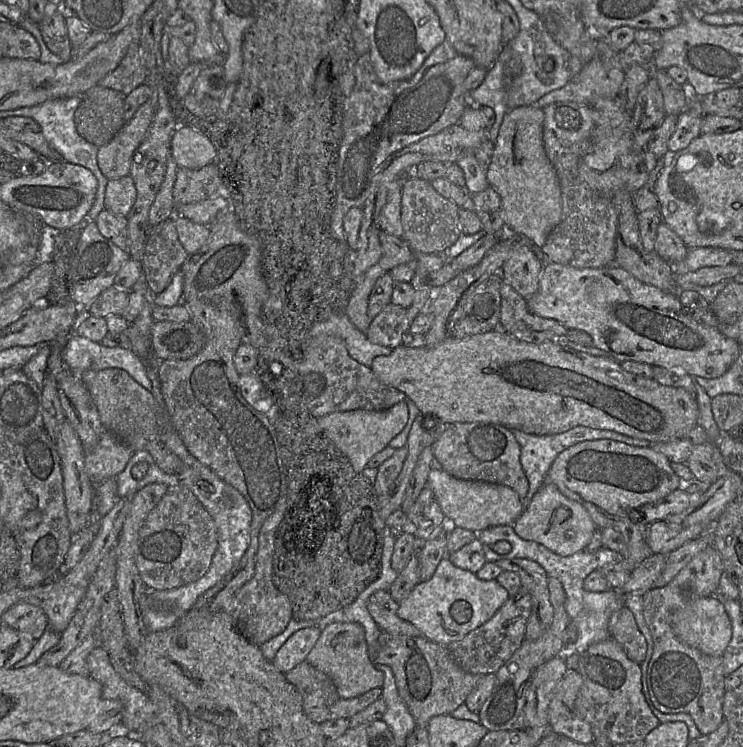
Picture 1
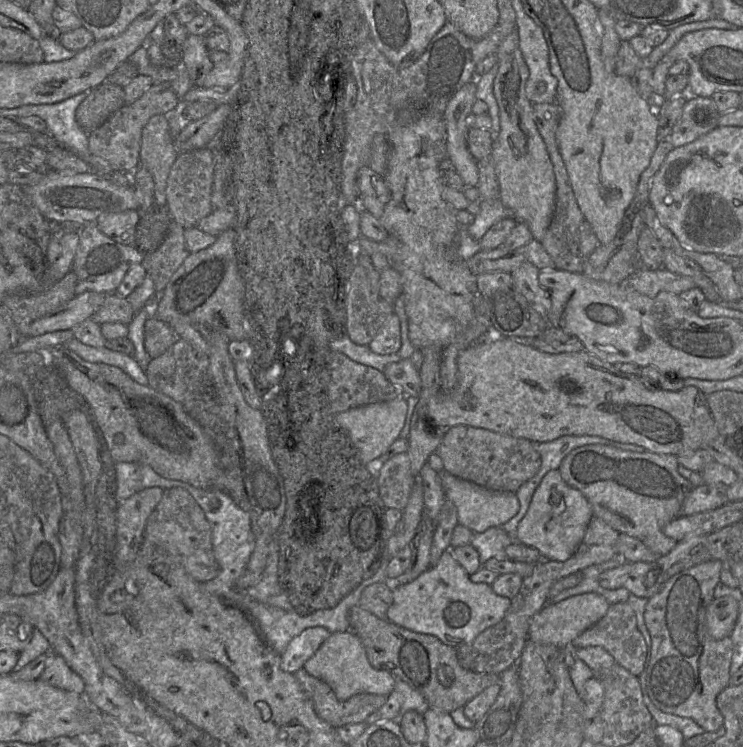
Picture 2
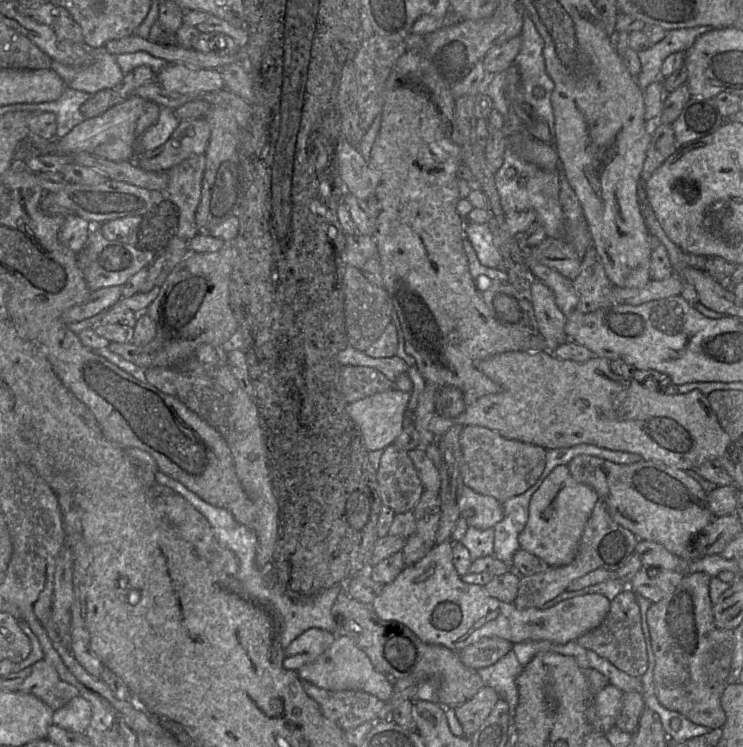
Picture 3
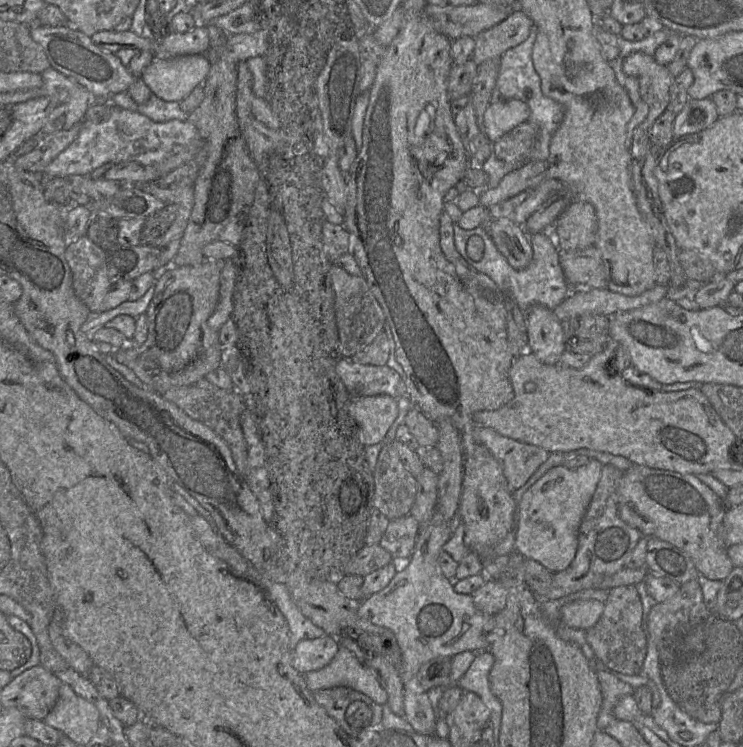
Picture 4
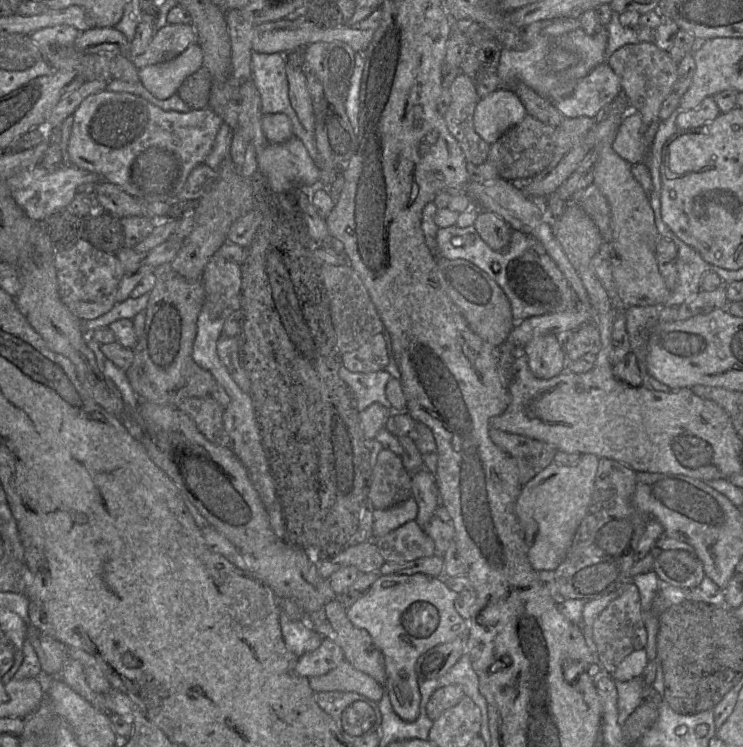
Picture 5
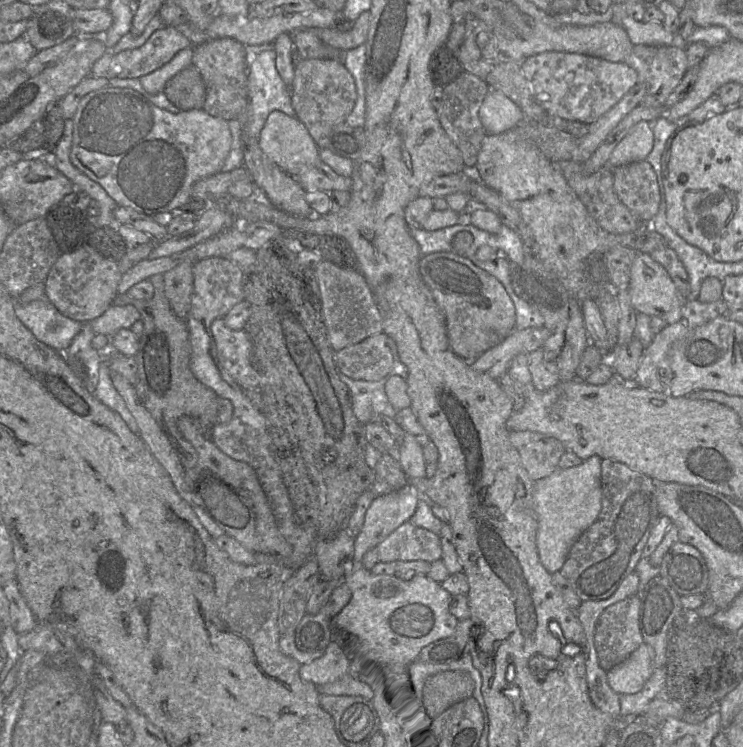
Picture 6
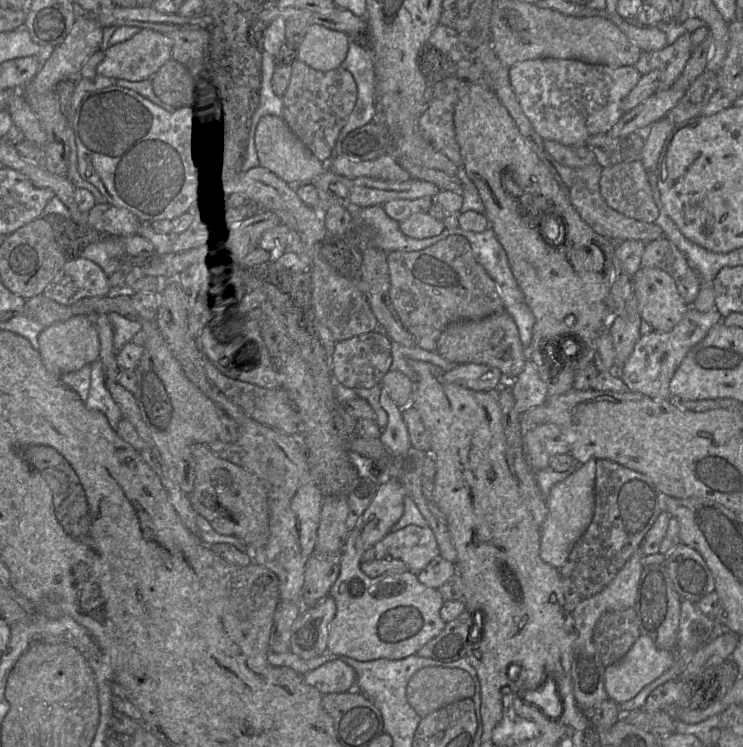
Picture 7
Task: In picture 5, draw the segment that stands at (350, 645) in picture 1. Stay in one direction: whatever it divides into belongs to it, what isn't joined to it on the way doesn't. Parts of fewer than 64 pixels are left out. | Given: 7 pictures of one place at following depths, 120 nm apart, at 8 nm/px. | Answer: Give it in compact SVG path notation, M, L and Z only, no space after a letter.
M343 660L329 672L309 678L310 688L316 692L347 691L363 695L378 702L386 692L371 676L355 669L347 660Z

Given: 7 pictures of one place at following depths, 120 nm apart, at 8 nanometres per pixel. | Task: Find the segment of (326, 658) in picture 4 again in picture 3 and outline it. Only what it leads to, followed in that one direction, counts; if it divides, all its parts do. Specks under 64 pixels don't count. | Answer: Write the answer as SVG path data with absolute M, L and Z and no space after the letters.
M320 628L304 631L284 649L284 668L298 670L312 662L334 642L335 637L334 633Z

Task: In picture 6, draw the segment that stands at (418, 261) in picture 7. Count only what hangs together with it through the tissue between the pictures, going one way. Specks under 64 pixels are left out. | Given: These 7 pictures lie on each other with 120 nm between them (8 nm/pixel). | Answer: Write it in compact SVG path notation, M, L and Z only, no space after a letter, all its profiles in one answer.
M458 232L452 251L422 255L419 261L420 276L445 316L449 346L465 361L476 360L515 328L515 307L503 285L465 257L472 240L470 232Z

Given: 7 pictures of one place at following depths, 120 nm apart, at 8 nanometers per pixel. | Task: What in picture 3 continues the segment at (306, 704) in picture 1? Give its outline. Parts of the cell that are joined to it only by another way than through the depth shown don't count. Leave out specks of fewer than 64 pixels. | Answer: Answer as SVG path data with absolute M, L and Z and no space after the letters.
M303 681L302 686L320 707L323 715L343 731L365 722L376 722L385 702L376 696L357 689L330 691Z

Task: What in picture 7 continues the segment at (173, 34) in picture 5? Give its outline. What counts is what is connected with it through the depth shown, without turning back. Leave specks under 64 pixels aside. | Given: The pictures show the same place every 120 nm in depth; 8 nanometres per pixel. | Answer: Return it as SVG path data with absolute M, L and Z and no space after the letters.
M142 29L131 39L110 46L105 51L104 59L97 66L97 74L129 81L150 79L172 59L172 44L168 35L155 30Z

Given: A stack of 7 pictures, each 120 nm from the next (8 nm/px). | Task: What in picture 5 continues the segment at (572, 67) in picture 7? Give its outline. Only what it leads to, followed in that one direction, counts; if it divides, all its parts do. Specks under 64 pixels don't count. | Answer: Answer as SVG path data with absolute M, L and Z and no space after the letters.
M605 61L580 79L570 95L554 100L553 105L565 118L595 117L621 93L621 80Z

